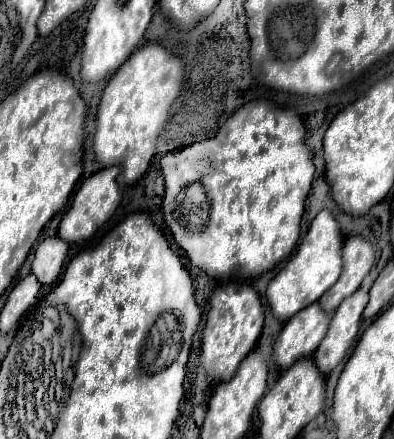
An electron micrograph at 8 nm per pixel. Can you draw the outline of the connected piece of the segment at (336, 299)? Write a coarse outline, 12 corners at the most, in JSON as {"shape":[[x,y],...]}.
{"shape":[[360,235],[342,247],[342,275],[320,297],[332,313],[352,295],[376,261],[374,247]]}

